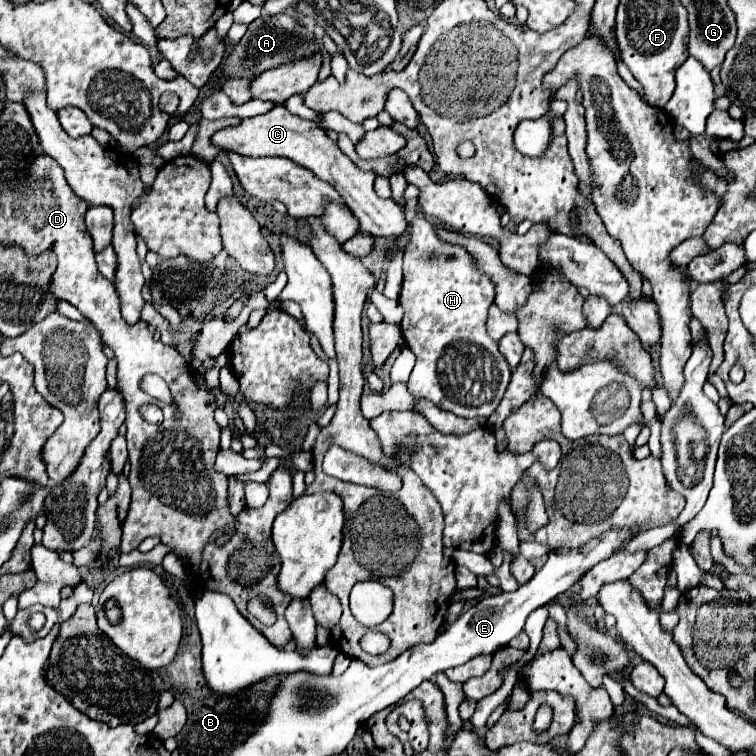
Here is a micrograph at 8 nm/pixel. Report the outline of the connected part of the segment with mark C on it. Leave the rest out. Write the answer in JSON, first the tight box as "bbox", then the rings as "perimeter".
{"bbox":[213,105,407,237],"perimeter":[[[277,105],[265,115],[243,119],[241,125],[237,127],[219,131],[213,137],[213,143],[223,147],[223,151],[235,151],[241,155],[251,155],[251,157],[259,157],[259,155],[287,157],[293,163],[313,171],[319,179],[331,183],[337,189],[337,193],[345,199],[349,209],[359,219],[361,231],[367,231],[375,237],[401,237],[407,231],[404,207],[391,199],[377,197],[377,193],[373,191],[373,181],[377,175],[371,171],[357,169],[351,163],[351,159],[337,147],[337,143],[331,141],[325,135],[325,131],[321,131],[321,127],[317,127],[317,123],[289,113],[283,105]]]}

